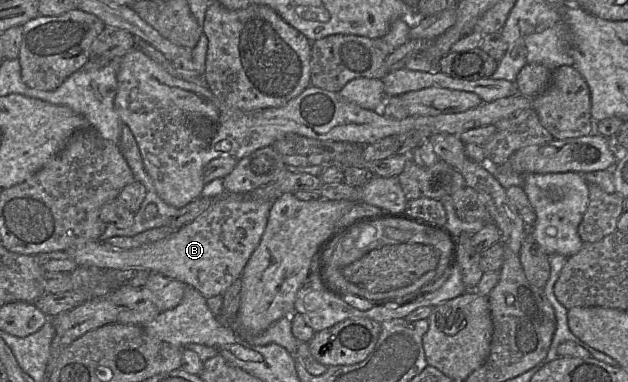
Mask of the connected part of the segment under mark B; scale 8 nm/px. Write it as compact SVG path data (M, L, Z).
M223 195L205 213L161 240L130 250L114 249L101 241L88 241L65 251L79 266L143 268L181 281L210 298L223 295L240 278L263 236L271 205L269 201L243 195Z

